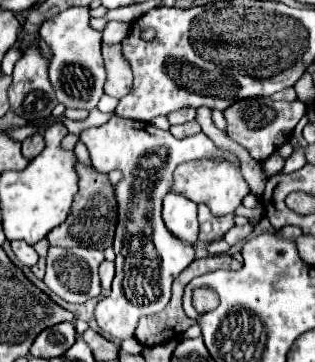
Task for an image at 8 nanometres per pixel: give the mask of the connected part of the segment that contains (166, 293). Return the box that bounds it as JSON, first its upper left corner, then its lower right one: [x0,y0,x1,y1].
[81,117,239,339]

